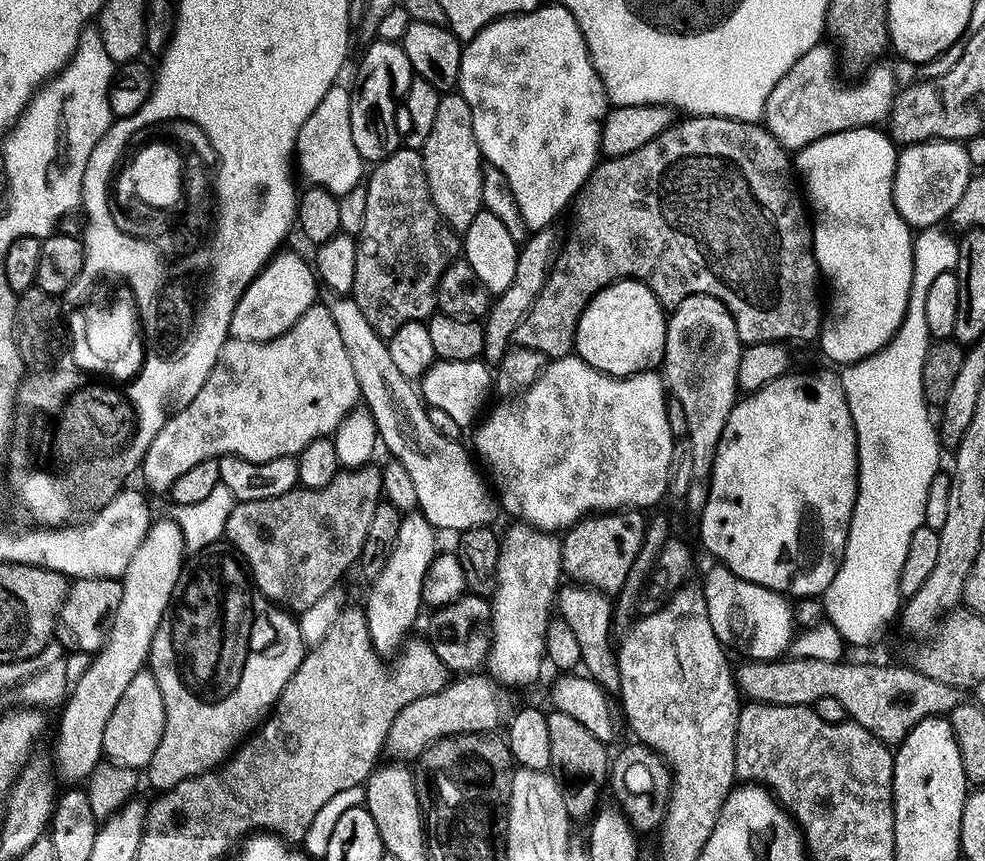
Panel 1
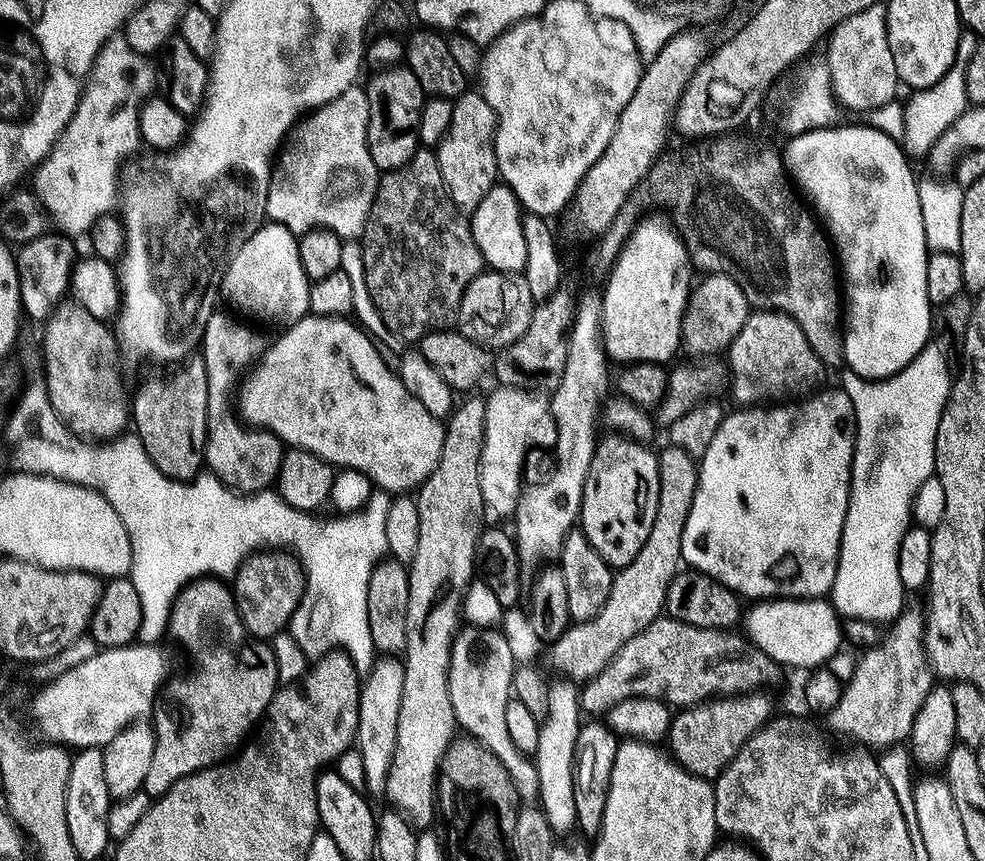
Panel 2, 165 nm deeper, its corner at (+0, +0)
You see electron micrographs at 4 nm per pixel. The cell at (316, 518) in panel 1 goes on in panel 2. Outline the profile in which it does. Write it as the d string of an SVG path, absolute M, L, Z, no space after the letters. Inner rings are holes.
M259 550L245 557L234 575L235 601L242 628L249 632L249 637L260 642L271 641L273 636L289 627L292 615L300 600L304 597L306 573L299 561L292 560L284 550Z

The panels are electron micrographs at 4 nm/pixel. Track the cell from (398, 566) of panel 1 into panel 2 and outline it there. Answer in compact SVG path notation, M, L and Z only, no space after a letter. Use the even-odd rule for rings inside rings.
M396 656L379 657L365 675L366 682L361 683L357 695L357 716L359 726L357 728L356 748L360 751L363 766L365 793L371 798L383 799L385 797L386 778L389 774L389 766L392 764L394 750L397 746L398 711L401 710L402 686L404 685L404 663Z

